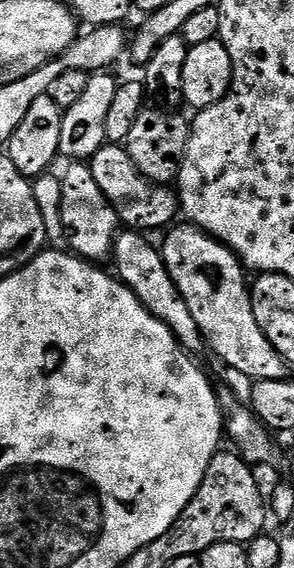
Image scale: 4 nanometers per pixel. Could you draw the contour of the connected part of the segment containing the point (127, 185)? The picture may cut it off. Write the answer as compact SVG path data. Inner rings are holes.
M106 143L100 147L98 154L92 156L90 163L94 182L98 182L110 206L114 206L125 229L152 234L155 228L167 229L177 219L175 216L180 212L177 193L171 187L147 180L138 170L138 166L134 166L127 147Z

